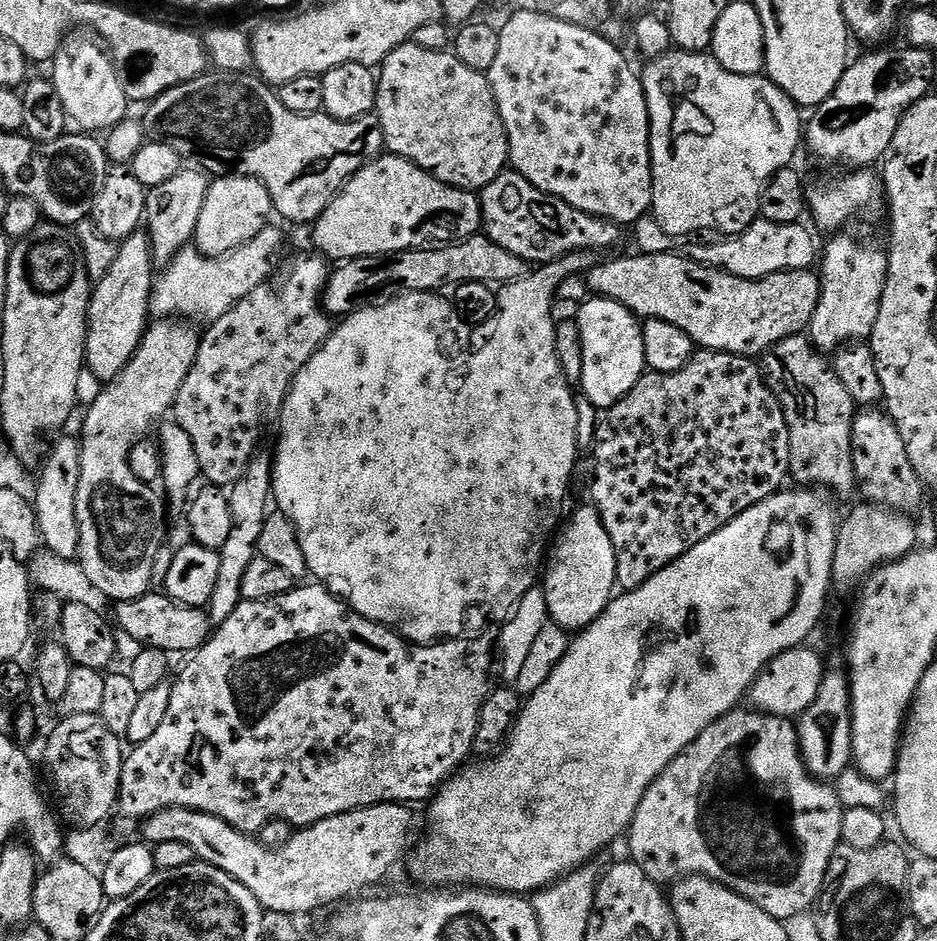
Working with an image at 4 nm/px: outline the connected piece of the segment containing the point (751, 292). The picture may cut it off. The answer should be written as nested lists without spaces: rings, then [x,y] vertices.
[[[672,250],[650,252],[647,254],[635,254],[636,256],[620,256],[617,260],[606,261],[605,264],[600,264],[600,262],[593,263],[592,268],[586,274],[587,291],[595,294],[597,297],[613,300],[622,306],[626,306],[637,318],[661,320],[662,322],[670,322],[674,326],[678,326],[678,330],[682,330],[690,337],[693,345],[699,346],[701,349],[714,352],[729,352],[735,356],[759,357],[761,354],[767,352],[769,348],[773,348],[778,342],[782,342],[791,336],[801,335],[811,325],[812,315],[820,301],[820,277],[815,271],[803,268],[802,270],[790,270],[789,272],[770,274],[761,280],[747,280],[746,278],[738,278],[729,272],[722,272],[719,268],[709,268],[707,264],[700,264],[696,260],[689,260],[687,255],[680,254],[680,256],[675,256],[674,253],[675,251]]]

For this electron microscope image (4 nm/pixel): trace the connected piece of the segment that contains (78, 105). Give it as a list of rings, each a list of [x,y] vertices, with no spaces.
[[[65,39],[64,45],[56,51],[56,59],[51,61],[52,85],[58,98],[62,98],[69,121],[80,127],[77,129],[88,134],[107,133],[108,129],[118,126],[118,122],[129,115],[130,101],[124,81],[111,55],[95,39],[72,39]]]

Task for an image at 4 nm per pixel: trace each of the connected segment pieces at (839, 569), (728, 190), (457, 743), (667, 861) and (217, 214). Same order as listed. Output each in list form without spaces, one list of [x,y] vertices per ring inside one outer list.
[[[860,502],[860,505],[841,519],[836,533],[836,549],[832,563],[832,582],[838,589],[863,585],[864,581],[884,564],[901,560],[906,554],[916,551],[916,528],[909,517],[887,506]]]
[[[669,50],[660,56],[649,59],[645,64],[648,65],[645,66],[644,72],[642,68],[642,79],[648,103],[648,113],[650,114],[650,150],[652,151],[652,207],[650,212],[656,225],[666,235],[673,238],[688,236],[691,232],[720,232],[716,234],[723,234],[728,238],[739,236],[760,216],[760,199],[764,193],[764,187],[771,182],[774,174],[778,174],[793,163],[792,159],[795,158],[796,151],[802,148],[801,109],[774,81],[769,80],[767,75],[743,76],[742,74],[734,74],[723,68],[710,54]]]
[[[304,586],[293,587],[292,591],[278,598],[243,601],[234,614],[230,614],[230,618],[226,618],[226,622],[209,635],[208,641],[185,659],[188,661],[184,669],[177,674],[176,680],[171,681],[172,693],[166,719],[147,742],[135,745],[132,752],[125,755],[120,779],[119,815],[143,822],[163,808],[193,808],[214,814],[238,831],[249,834],[259,833],[260,828],[271,820],[288,820],[297,829],[307,828],[319,820],[375,804],[416,806],[419,800],[431,801],[440,785],[469,759],[468,755],[473,755],[479,714],[494,689],[492,672],[494,676],[498,668],[493,641],[491,644],[488,640],[449,638],[443,642],[413,644],[399,632],[358,614],[340,597],[332,595],[327,587],[300,587]]]
[[[733,710],[721,720],[715,720],[689,748],[678,754],[674,762],[670,762],[670,766],[666,766],[666,770],[662,770],[660,777],[646,790],[642,802],[638,802],[638,810],[626,833],[630,860],[661,886],[671,886],[686,876],[704,876],[708,880],[724,884],[739,896],[746,897],[762,910],[766,910],[766,914],[783,921],[784,916],[796,916],[807,908],[809,911],[819,900],[830,862],[836,857],[836,849],[842,843],[842,818],[845,807],[840,803],[836,789],[831,783],[818,780],[809,774],[808,767],[804,765],[800,756],[800,736],[796,733],[796,724],[791,719],[767,716],[766,713],[755,710],[740,711]]]
[[[238,175],[213,179],[208,186],[206,202],[202,202],[202,214],[198,214],[194,247],[203,256],[224,256],[269,227],[268,215],[271,217],[273,212],[272,196],[261,180]]]

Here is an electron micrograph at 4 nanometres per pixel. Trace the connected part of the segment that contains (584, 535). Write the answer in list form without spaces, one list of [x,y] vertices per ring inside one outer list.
[[[587,507],[578,509],[569,518],[568,525],[566,520],[559,529],[542,576],[551,623],[562,626],[569,634],[590,626],[590,622],[594,622],[594,618],[606,610],[618,588],[616,559],[614,546],[610,546],[610,534],[606,534],[606,526],[602,526],[602,518],[596,513],[595,507]]]

